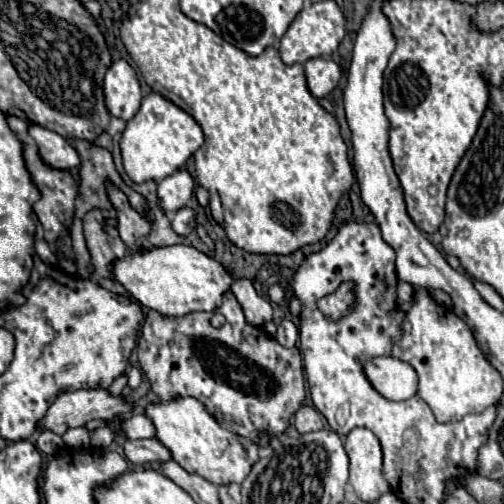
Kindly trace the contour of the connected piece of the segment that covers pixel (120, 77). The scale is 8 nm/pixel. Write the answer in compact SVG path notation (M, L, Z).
M115 61L109 67L103 83L103 95L105 107L113 117L119 117L123 121L131 121L135 117L143 97L139 79L127 61Z

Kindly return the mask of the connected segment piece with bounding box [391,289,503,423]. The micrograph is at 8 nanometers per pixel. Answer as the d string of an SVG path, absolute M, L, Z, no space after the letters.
M427 289L413 291L413 305L401 323L401 339L395 341L391 355L417 371L417 395L431 407L435 419L441 423L459 421L469 413L483 413L501 399L501 375L497 375L477 347L467 323L451 309L437 305Z

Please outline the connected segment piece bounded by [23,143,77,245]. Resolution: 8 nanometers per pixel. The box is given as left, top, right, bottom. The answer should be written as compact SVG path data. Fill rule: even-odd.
M23 143L23 159L25 159L25 167L27 167L27 171L29 171L35 187L41 193L39 201L33 203L33 211L37 213L37 217L39 217L43 229L45 229L47 243L53 245L65 233L65 227L73 219L73 199L77 195L77 185L75 185L71 173L47 169L45 163L41 163L41 157L37 155L37 147L33 143Z

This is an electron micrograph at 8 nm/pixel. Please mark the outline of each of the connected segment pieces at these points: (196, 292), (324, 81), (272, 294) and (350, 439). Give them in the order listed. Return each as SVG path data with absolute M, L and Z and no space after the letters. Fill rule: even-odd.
M145 245L143 249L127 251L125 257L113 261L111 273L135 301L173 317L181 317L191 311L213 311L217 303L221 303L221 295L229 291L231 285L231 275L215 259L187 245Z
M309 59L305 63L305 73L307 73L307 87L311 91L313 97L321 99L327 97L339 83L341 77L341 69L335 61L331 59Z
M279 283L274 284L268 289L267 292L269 299L271 302L275 302L279 305L282 305L284 302L286 302L286 295L287 291L286 289Z
M353 429L345 439L349 455L349 483L355 495L367 503L375 503L391 487L383 477L383 453L379 439L369 429Z

